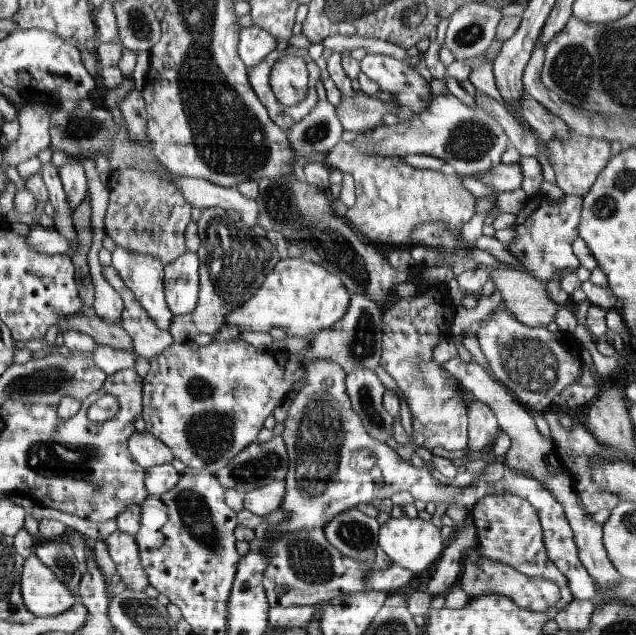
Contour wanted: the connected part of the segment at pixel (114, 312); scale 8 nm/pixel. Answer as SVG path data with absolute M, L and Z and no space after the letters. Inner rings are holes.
M93 242L87 253L90 276L94 283L94 304L96 314L108 324L119 324L120 317L124 308L124 301L120 293L105 279L102 274L102 266L99 264L98 252L101 245Z

